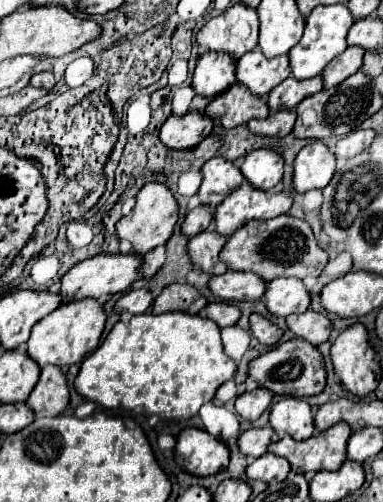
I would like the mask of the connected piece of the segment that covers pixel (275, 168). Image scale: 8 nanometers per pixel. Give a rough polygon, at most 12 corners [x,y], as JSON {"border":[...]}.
{"border":[[273,149],[245,157],[241,171],[267,191],[283,179],[283,157]]}

